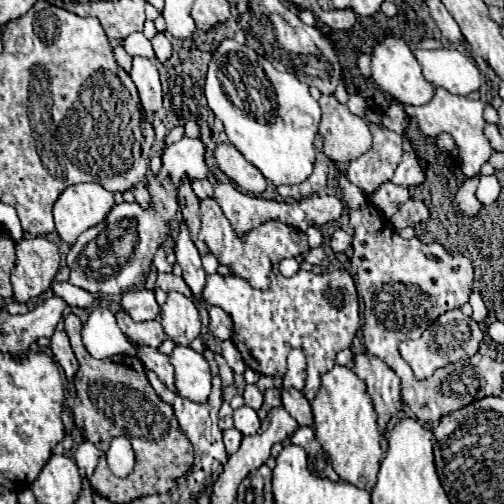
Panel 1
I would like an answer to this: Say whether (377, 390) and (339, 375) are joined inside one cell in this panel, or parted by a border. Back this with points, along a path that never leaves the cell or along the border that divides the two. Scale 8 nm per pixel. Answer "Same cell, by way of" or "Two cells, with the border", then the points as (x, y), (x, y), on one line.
Two cells, with the border (351, 368), (352, 372), (364, 382), (365, 391), (368, 393), (377, 414), (379, 431), (384, 434)

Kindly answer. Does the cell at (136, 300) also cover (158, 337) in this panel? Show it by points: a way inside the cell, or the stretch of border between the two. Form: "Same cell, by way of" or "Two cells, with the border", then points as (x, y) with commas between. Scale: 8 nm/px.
Two cells, with the border (122, 311), (126, 311), (135, 322), (148, 322), (148, 320), (155, 320), (159, 318)

